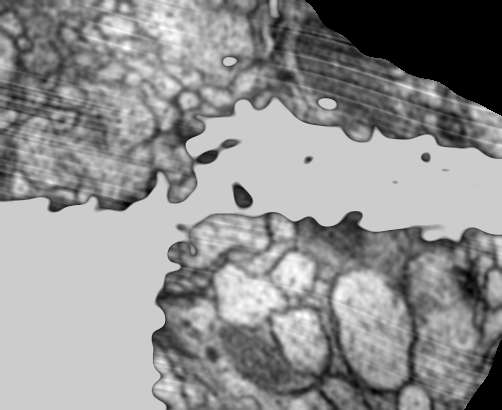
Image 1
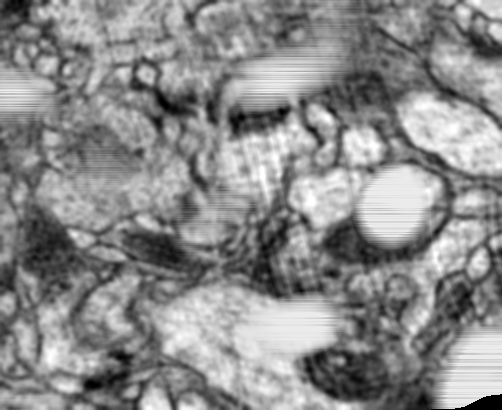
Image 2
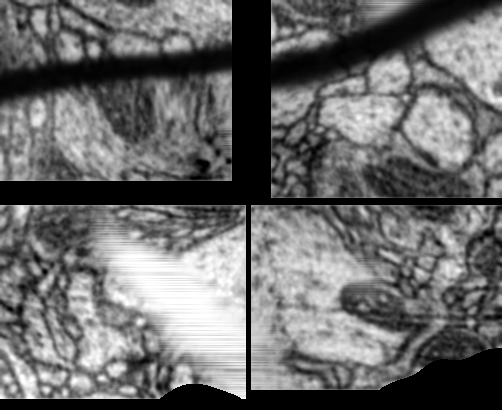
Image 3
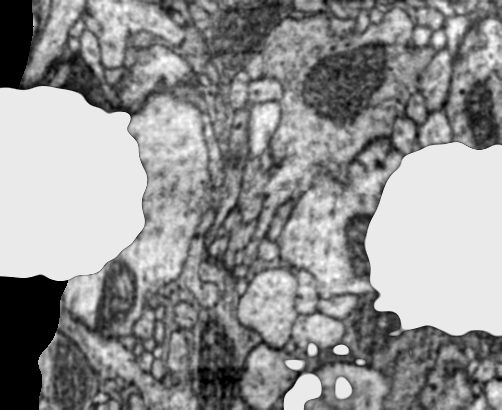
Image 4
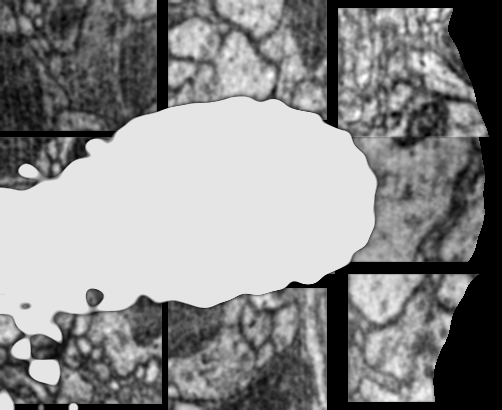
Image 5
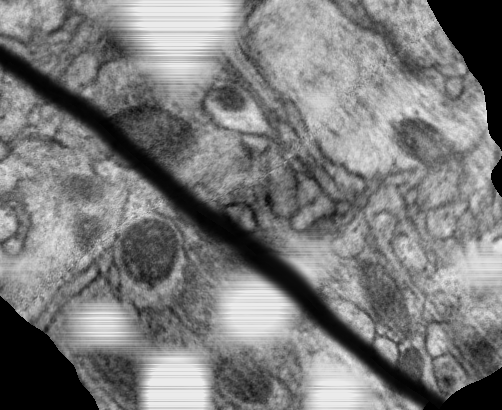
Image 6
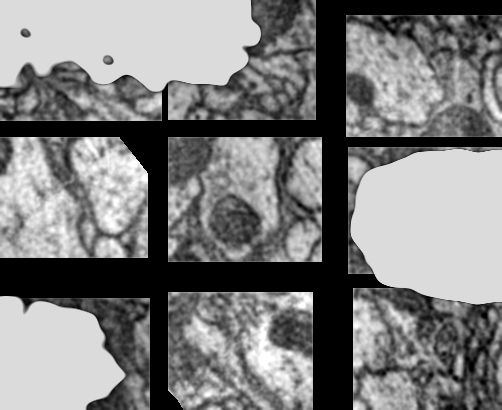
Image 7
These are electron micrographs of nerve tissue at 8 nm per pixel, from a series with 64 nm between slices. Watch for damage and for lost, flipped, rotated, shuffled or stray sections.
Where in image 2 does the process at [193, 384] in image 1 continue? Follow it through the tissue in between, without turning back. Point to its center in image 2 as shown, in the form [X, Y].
[350, 328]

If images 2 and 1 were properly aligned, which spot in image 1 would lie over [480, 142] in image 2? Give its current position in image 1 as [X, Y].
[381, 344]

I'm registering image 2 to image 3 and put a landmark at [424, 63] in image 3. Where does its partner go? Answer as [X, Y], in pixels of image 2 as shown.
[395, 140]

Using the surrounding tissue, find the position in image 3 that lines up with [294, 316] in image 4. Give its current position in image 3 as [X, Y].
[367, 92]

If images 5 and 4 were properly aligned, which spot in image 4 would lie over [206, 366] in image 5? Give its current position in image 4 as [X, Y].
[304, 49]

